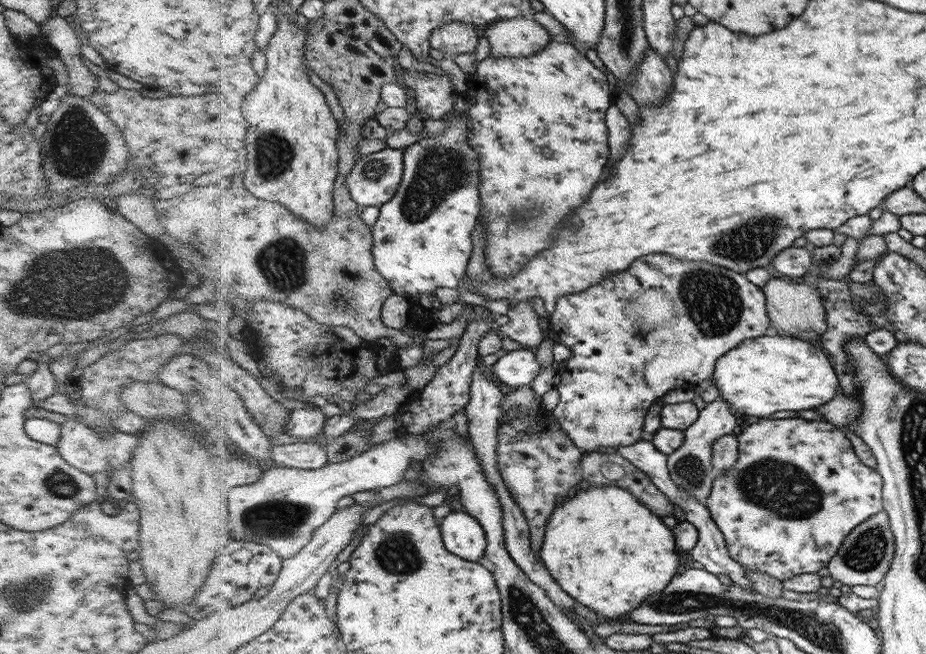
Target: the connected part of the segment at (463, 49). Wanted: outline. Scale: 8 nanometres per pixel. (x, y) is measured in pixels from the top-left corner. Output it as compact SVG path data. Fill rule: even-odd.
M454 21L437 28L431 36L433 47L449 57L474 53L479 40L474 25L460 21Z

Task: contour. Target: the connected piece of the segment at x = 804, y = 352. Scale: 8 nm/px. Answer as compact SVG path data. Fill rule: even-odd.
M768 333L744 340L715 365L711 380L734 410L747 416L766 418L780 410L812 410L831 402L841 388L839 378L823 348L798 337Z

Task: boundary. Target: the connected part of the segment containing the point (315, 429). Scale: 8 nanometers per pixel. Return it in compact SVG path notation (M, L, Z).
M318 406L302 407L293 411L293 417L287 426L287 433L310 442L325 432L329 417Z

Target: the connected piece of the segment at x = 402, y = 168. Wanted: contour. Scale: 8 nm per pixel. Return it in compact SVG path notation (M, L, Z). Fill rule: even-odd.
M385 148L377 154L362 157L354 171L348 176L348 184L353 199L361 204L362 208L368 206L384 206L395 198L403 184L406 172L405 151L403 149Z

